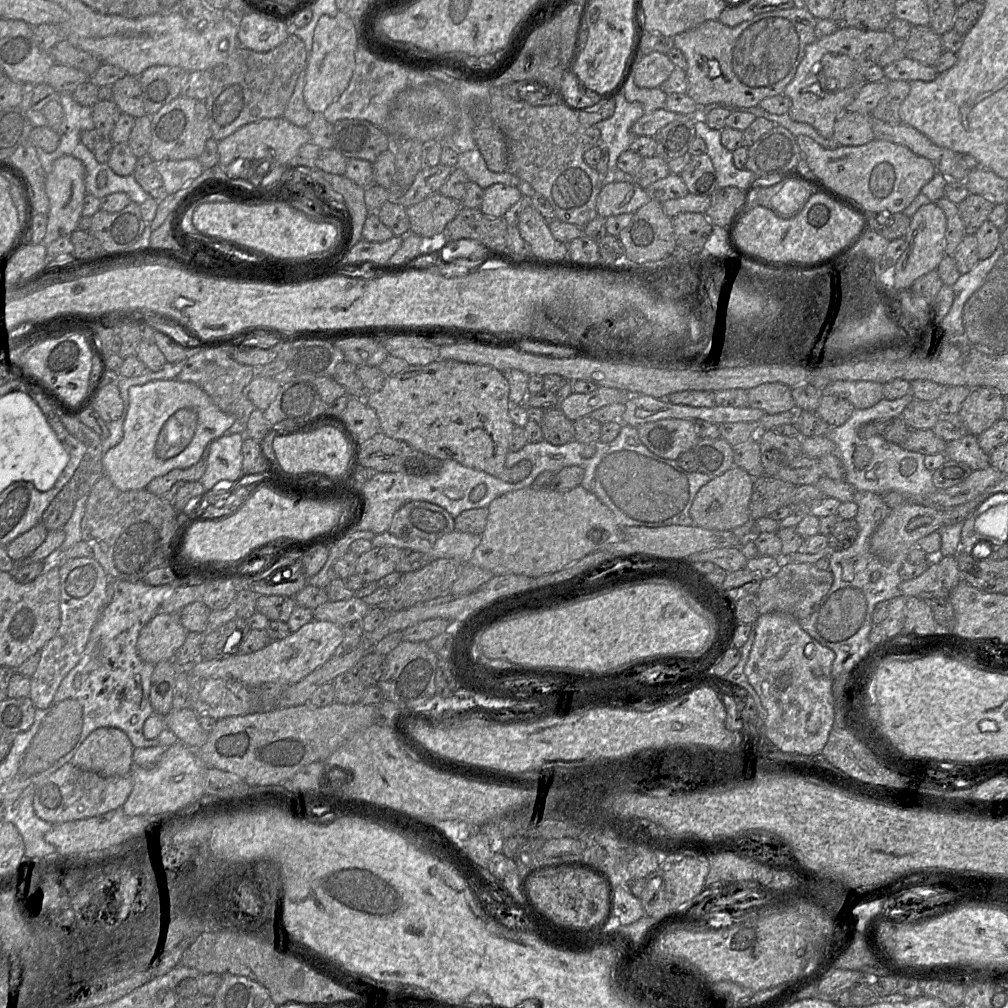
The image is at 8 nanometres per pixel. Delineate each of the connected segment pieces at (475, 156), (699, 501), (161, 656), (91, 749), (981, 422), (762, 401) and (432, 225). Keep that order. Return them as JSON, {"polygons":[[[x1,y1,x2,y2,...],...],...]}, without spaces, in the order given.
{"polygons":[[[478,149,459,154,455,168,463,170,470,182,476,183,484,190,494,184,505,184,519,189,523,197,531,198,536,194,529,183,509,171,502,173,490,171]],[[735,465,723,474,711,478,699,489,692,502,690,516,693,525,707,529,732,531,745,524,750,519,749,502,753,483,754,478]],[[156,613,141,629,137,652,142,660,152,664,173,660,187,634,177,614]],[[100,727,85,738,70,762,102,776,126,776,134,768,133,749,124,731]],[[981,386,971,389,958,413,968,432,977,436,1002,417,1003,407,1004,396,1000,392]],[[764,383,746,390,750,407,764,414,777,414,795,409,791,387,781,383]],[[439,192,432,194,422,202,407,208,410,233,421,238,441,236,446,225,451,222,462,205]]]}

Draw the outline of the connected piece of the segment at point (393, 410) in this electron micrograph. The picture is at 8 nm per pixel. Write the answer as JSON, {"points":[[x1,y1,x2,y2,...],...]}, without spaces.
{"points":[[437,360,427,365,409,365,402,372,387,377,379,391,367,393,365,402,376,412,380,431,385,435,405,441,440,460,455,460,501,480,517,483,528,477,532,464,529,460,522,460,512,469,506,467,506,456,515,427,509,414,509,392,510,386,504,373,491,365]]}

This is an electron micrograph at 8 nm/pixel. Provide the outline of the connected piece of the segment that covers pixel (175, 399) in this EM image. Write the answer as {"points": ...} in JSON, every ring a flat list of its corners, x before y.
{"points":[[178,379,153,380,133,385,128,390,129,408,120,442,102,457,103,474,123,491,146,489,151,480,173,469,189,468,197,463,213,440,223,436,234,423,234,415,221,411,198,385]]}

